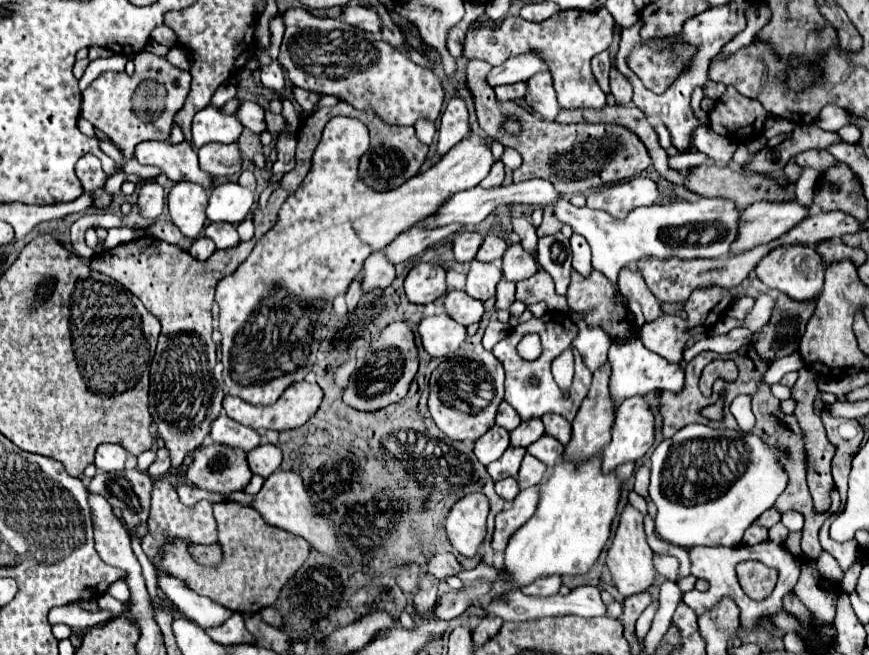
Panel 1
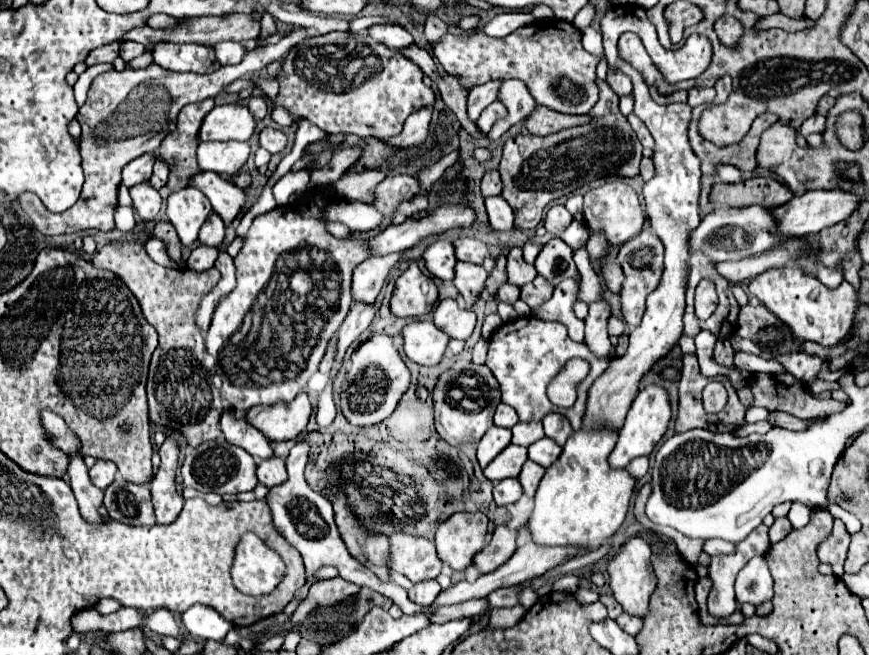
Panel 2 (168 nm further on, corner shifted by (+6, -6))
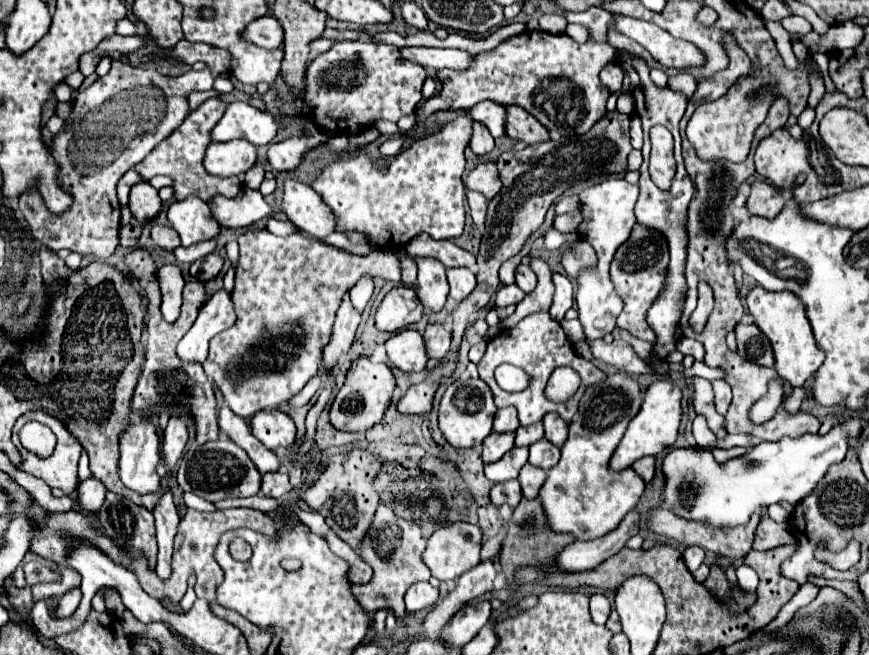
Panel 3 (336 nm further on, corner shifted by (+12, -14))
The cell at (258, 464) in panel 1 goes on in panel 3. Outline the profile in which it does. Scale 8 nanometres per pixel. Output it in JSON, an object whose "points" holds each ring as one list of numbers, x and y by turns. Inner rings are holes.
{"points":[[276,471,276,473,266,473,262,477,262,493,266,497,278,499,278,497,286,495,290,489,292,487,290,487,290,481,288,481,288,475,286,473,278,473]]}

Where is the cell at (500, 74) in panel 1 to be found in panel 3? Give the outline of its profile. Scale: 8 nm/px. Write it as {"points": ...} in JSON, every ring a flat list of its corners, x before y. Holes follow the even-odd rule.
{"points":[[470,115,458,117,446,127,442,127,438,133,428,135,424,139,414,141,408,149,394,155,392,161,384,169,376,167,374,159,366,155,366,151,356,151,350,155,340,155,338,161,324,167,320,177,312,183,312,189,322,197,322,201,332,209,336,217,336,231,348,233,358,231,364,233,372,243,380,243,380,237,386,235,388,245,378,245,384,251,396,251,390,247,406,247,412,237,420,233,428,233,436,241,446,241,460,237,466,225,466,211,464,211,464,185,462,185,462,173,464,173,464,149,472,135,472,119]]}

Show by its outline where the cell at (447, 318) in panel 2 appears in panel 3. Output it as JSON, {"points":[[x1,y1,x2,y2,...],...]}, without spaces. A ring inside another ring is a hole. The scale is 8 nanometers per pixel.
{"points":[[428,325,424,333,424,343,428,351,428,359,444,359,450,351,450,331,442,325]]}

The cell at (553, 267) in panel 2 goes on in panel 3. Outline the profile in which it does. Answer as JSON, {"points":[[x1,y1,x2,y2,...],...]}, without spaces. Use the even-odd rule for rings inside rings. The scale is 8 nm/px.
{"points":[[554,273,552,277,554,281,555,292,554,292,554,303,550,307,550,315,552,319,556,321,562,321,568,309,574,305,574,287,572,283,560,275,560,273]]}

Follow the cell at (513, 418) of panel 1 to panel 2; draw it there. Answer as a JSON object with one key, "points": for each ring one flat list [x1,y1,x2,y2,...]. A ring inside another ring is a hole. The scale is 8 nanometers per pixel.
{"points":[[500,403,500,405,496,407,494,425,496,425,496,427,506,427,506,429,512,429,516,423,518,423,518,415,516,415,516,411,514,411,510,405]]}

